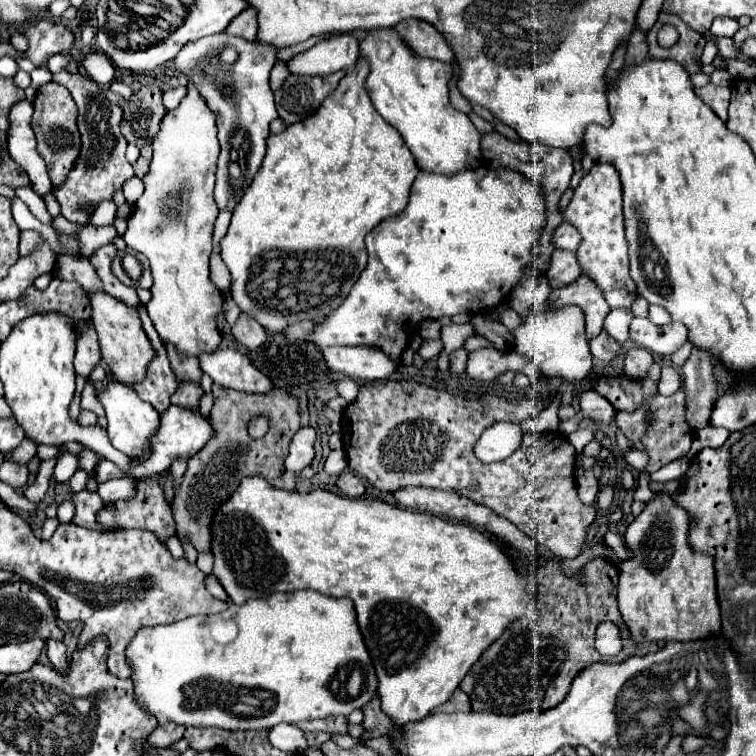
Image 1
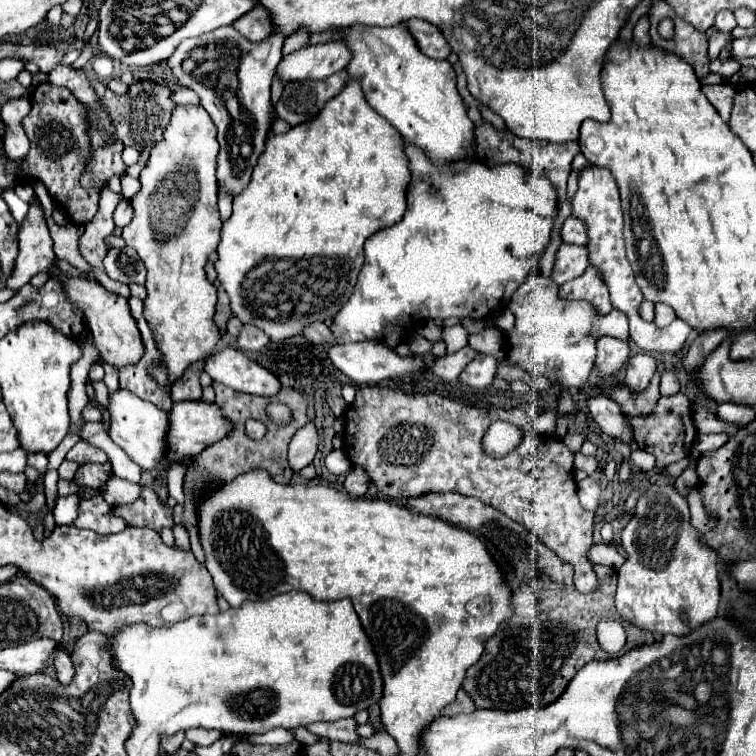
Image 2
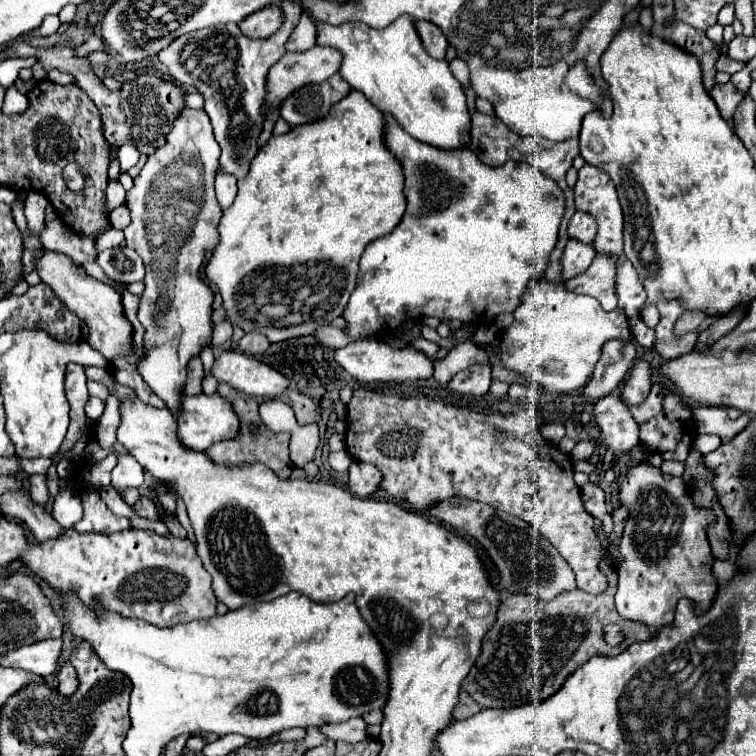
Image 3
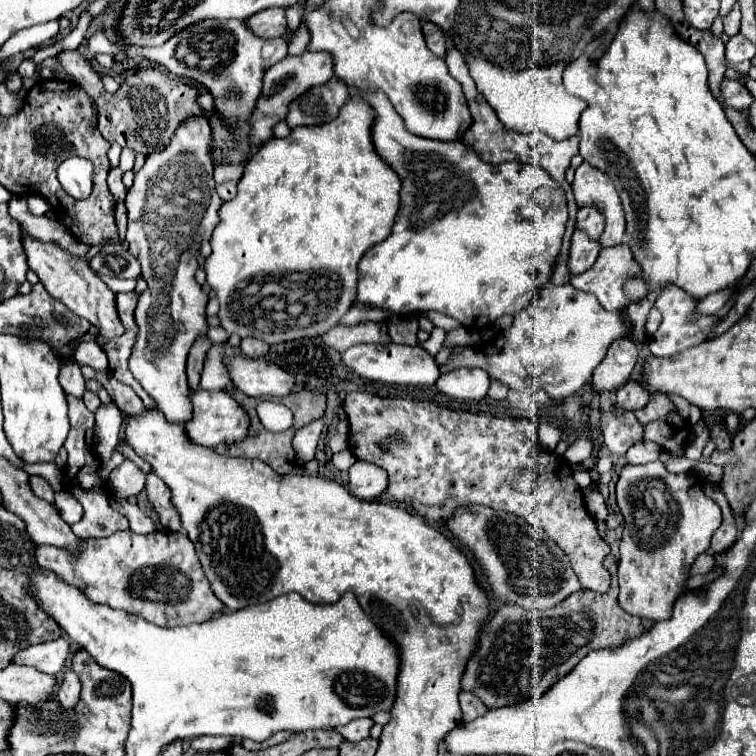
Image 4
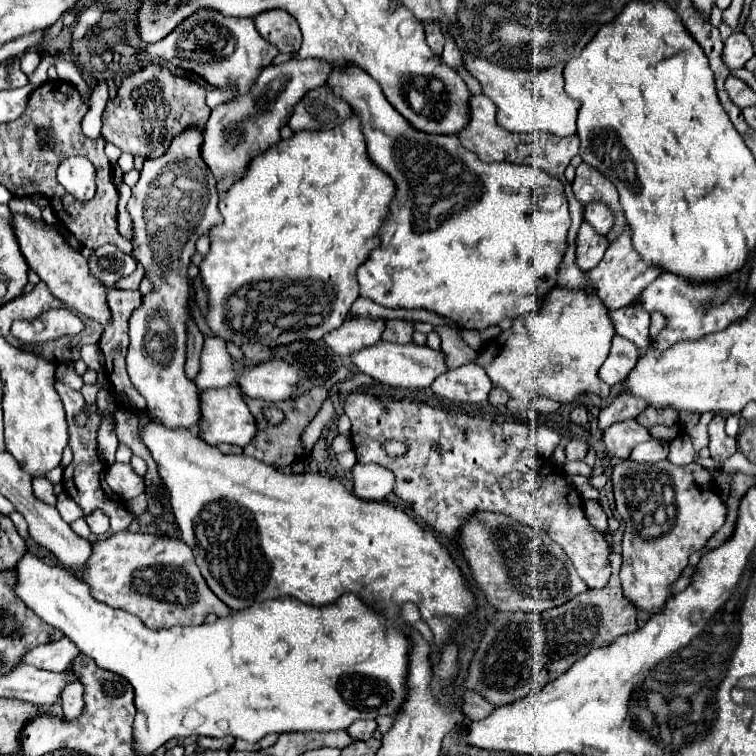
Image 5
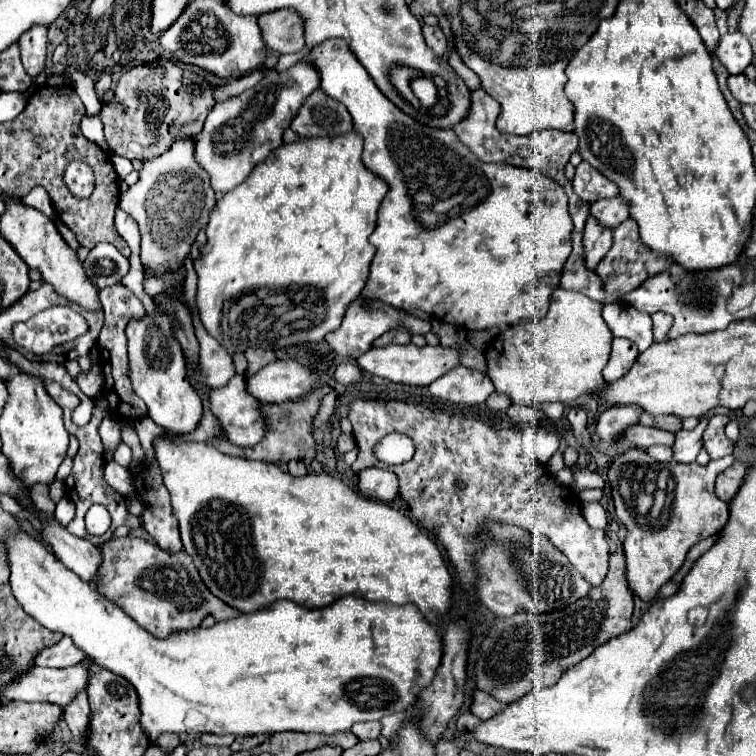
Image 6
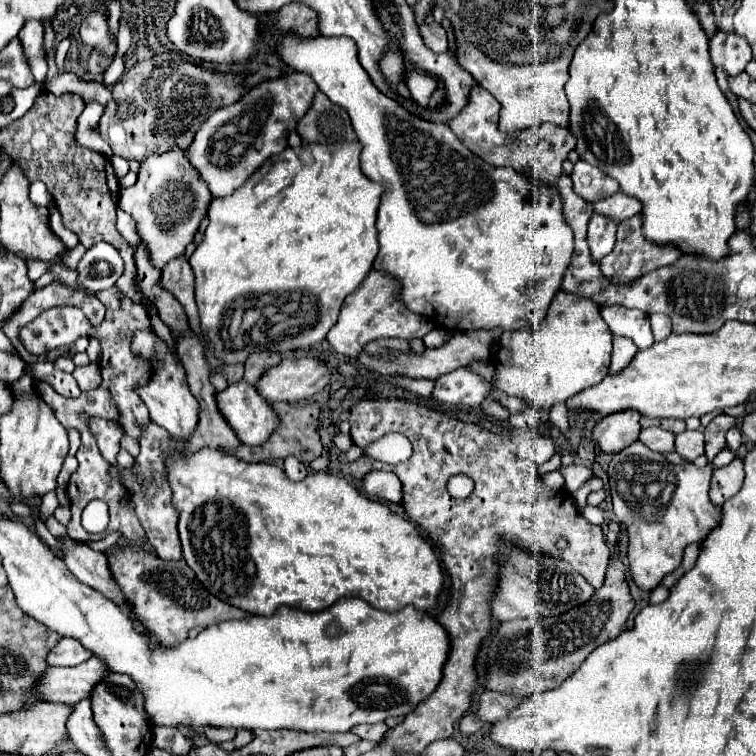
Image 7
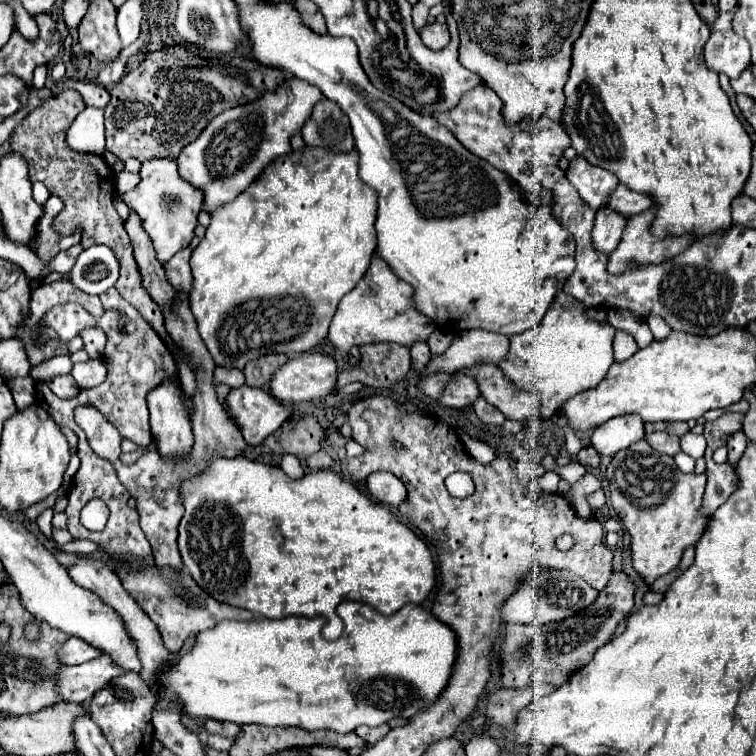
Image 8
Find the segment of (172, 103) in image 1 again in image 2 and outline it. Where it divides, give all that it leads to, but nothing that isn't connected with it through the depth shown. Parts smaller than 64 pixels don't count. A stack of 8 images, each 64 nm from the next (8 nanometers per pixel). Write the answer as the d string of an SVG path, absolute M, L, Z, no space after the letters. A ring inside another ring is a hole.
M182 87L176 91L174 91L171 95L172 101L174 101L177 105L178 104L199 104L200 99L198 95L185 87Z

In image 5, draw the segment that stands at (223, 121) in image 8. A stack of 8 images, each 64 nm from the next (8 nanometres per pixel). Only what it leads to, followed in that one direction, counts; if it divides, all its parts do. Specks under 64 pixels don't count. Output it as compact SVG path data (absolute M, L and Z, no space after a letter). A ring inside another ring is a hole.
M294 58L264 68L250 94L216 106L204 126L202 144L202 158L214 172L214 178L218 180L228 172L234 172L238 178L242 178L250 160L280 140L280 126L288 122L294 104L298 104L308 90L322 86L328 80L330 72L332 66L326 60Z

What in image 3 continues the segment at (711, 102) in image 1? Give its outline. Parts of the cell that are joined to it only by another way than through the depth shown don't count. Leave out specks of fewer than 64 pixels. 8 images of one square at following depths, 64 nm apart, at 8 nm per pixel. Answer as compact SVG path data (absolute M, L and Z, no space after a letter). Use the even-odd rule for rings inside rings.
M726 82L726 84L714 84L708 94L710 94L712 100L716 102L716 106L718 106L718 110L720 110L720 114L722 114L722 118L724 118L726 122L732 120L732 114L734 114L734 110L736 110L736 106L740 104L742 96L744 96L744 94L738 92L730 82Z

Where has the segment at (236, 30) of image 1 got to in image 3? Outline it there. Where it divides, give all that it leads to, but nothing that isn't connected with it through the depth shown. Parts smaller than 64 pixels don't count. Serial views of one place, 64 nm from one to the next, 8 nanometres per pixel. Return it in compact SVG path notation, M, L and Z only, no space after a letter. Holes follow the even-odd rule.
M266 6L250 16L246 16L240 22L240 30L244 32L244 36L260 40L260 38L268 38L272 36L276 30L280 30L284 22L282 10L278 6Z

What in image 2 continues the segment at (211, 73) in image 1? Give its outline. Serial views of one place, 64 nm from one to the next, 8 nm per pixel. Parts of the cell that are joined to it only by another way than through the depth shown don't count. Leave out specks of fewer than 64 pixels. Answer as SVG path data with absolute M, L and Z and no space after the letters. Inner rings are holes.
M222 26L198 38L184 40L168 58L168 66L182 86L194 90L200 104L210 114L218 128L218 190L238 196L252 176L256 160L264 152L264 142L272 120L276 118L270 100L270 84L276 66L282 60L284 36L270 36L260 42L250 42L232 26ZM234 102L236 108L230 104Z

